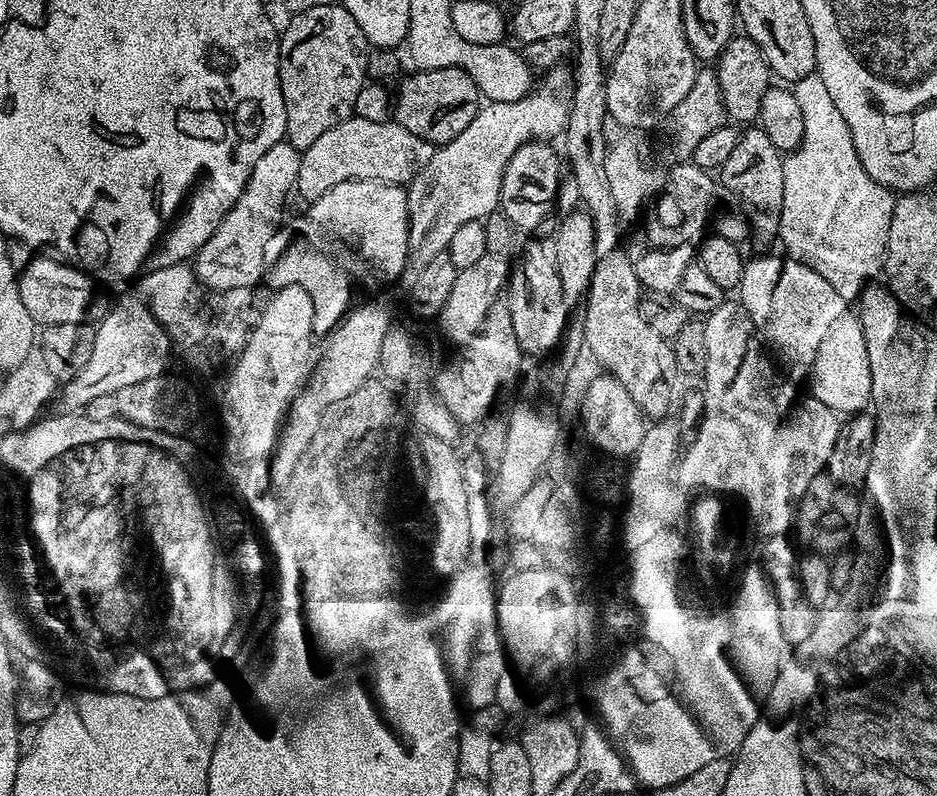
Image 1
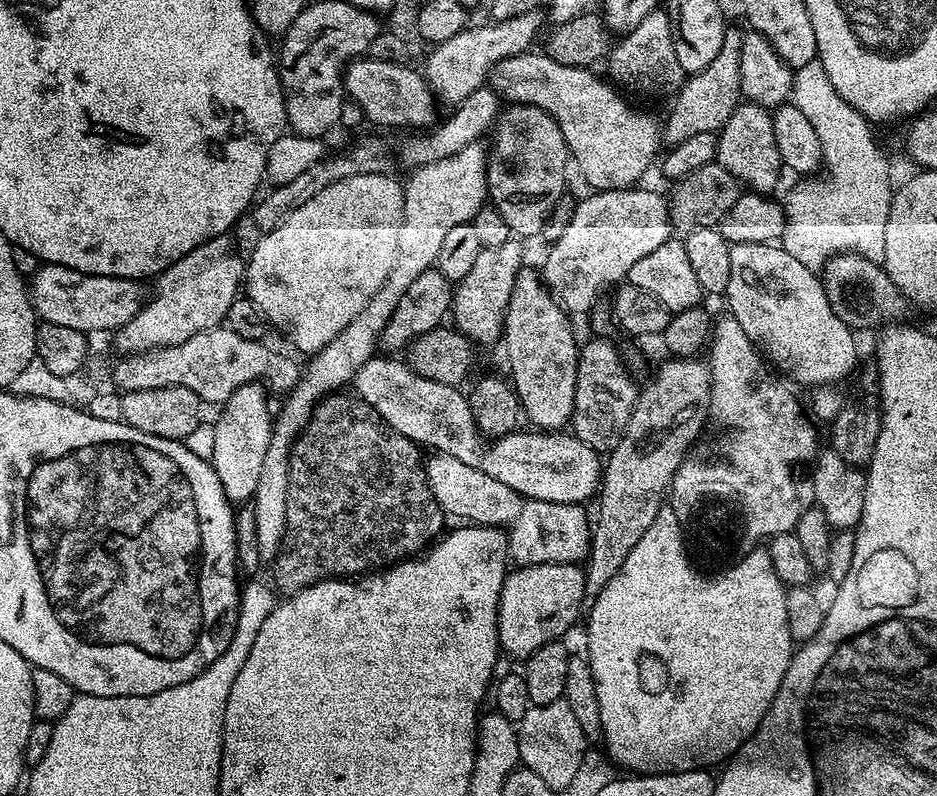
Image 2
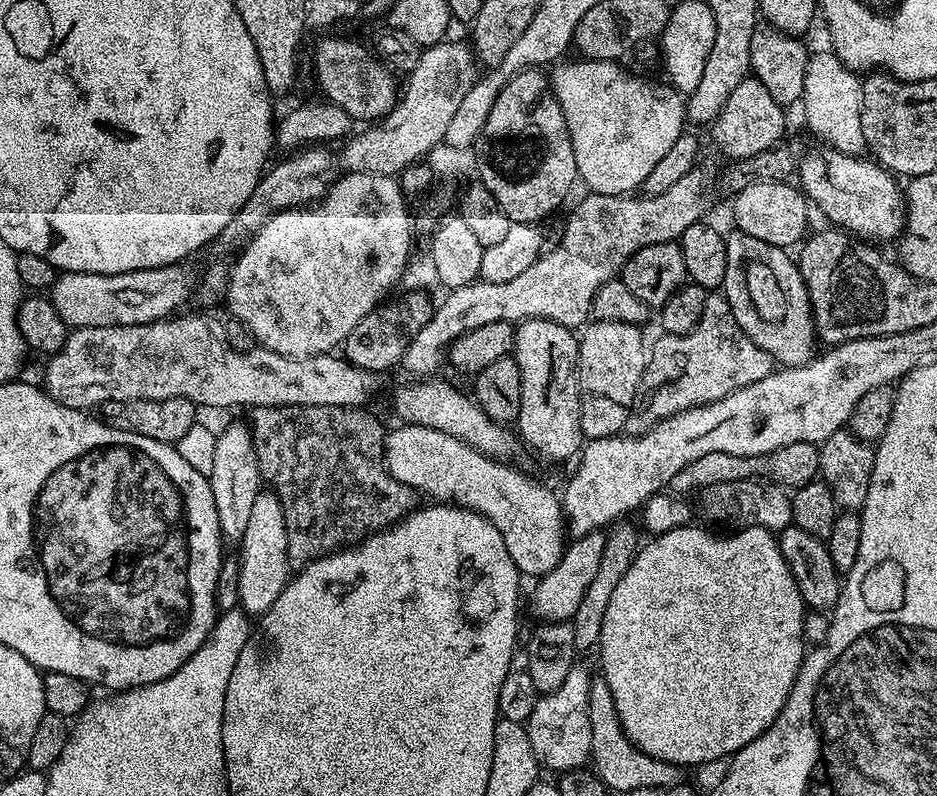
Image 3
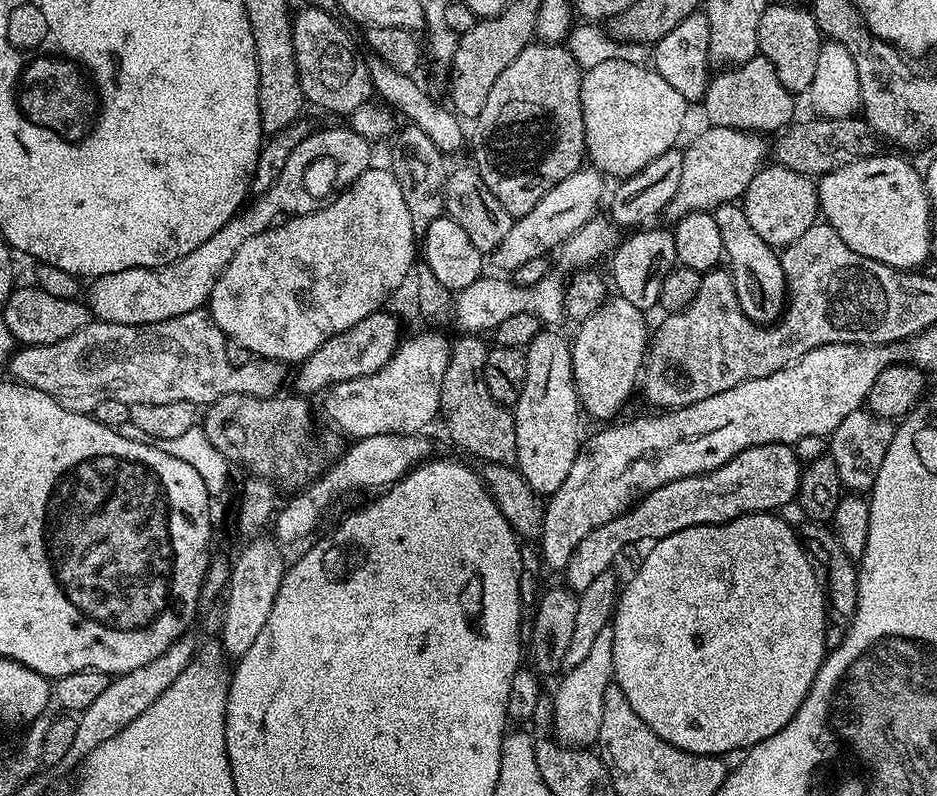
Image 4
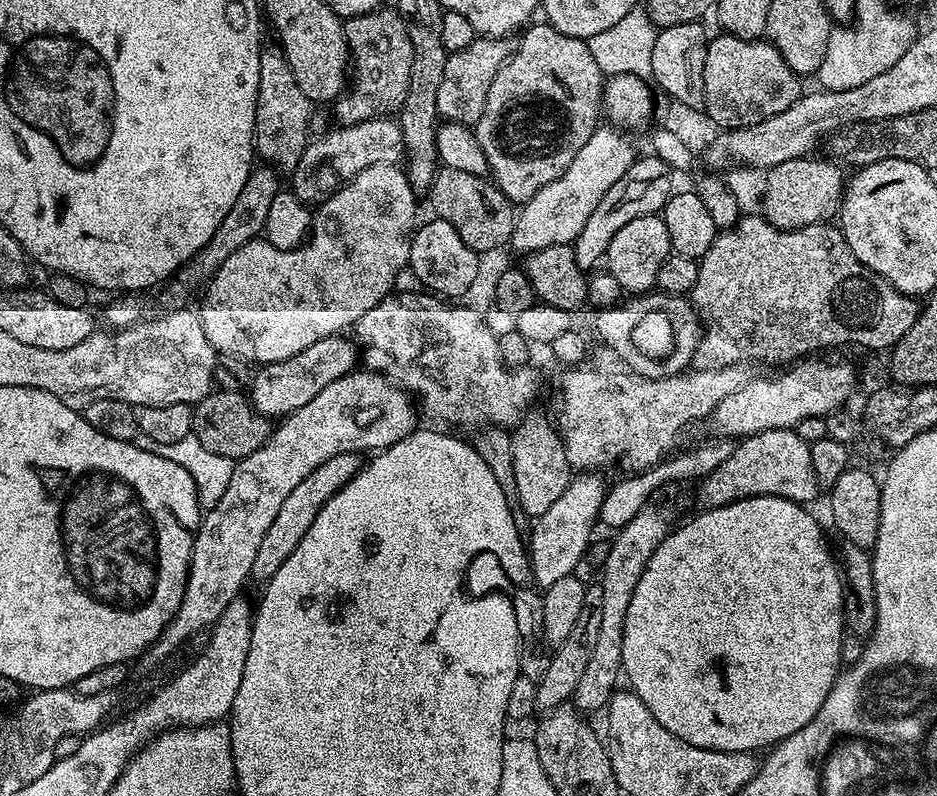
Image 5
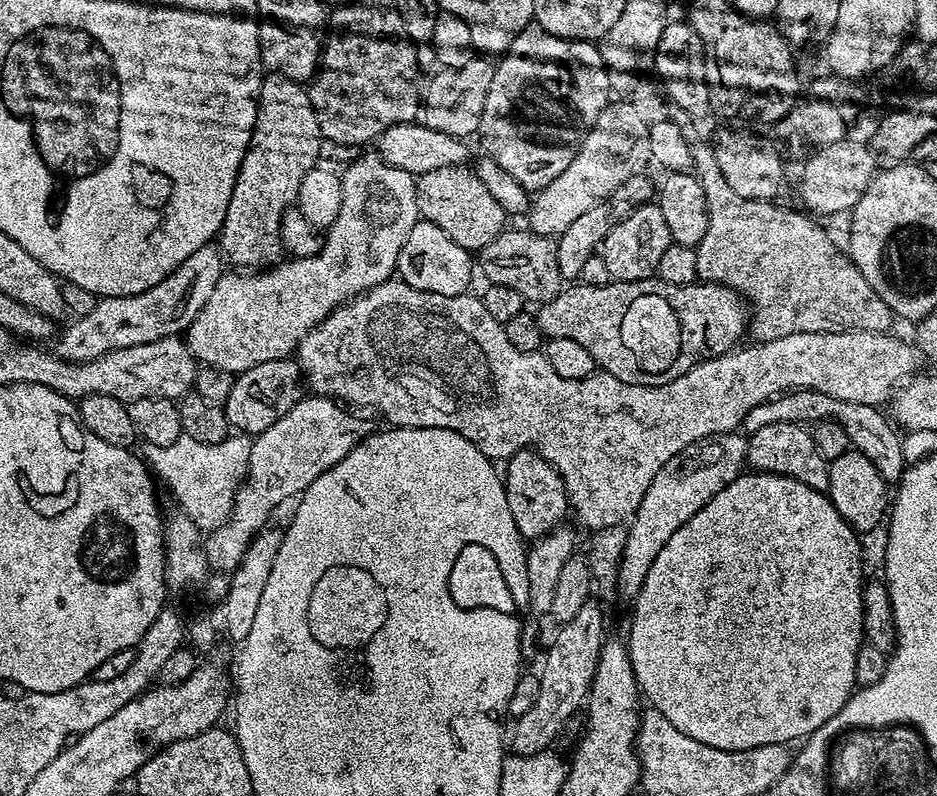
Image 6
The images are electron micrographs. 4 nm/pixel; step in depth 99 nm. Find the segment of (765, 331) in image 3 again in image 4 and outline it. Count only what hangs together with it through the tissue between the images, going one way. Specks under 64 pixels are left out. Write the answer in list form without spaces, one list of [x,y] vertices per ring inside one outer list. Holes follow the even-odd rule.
[[[734,202],[723,204],[713,211],[718,230],[721,231],[722,246],[728,271],[732,275],[732,285],[735,286],[735,296],[738,298],[743,313],[761,326],[777,323],[783,315],[787,301],[785,274],[782,270],[779,255],[768,243],[755,234],[746,220],[746,214],[741,205]]]

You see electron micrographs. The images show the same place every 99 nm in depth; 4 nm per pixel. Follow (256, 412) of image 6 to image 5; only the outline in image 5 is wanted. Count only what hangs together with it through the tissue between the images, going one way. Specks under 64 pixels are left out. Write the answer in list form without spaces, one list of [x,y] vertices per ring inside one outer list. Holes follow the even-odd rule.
[[[344,334],[327,336],[290,358],[257,367],[250,381],[252,407],[266,417],[283,418],[306,406],[306,402],[311,402],[321,390],[326,390],[330,382],[348,375],[357,367],[358,348],[346,337]]]

